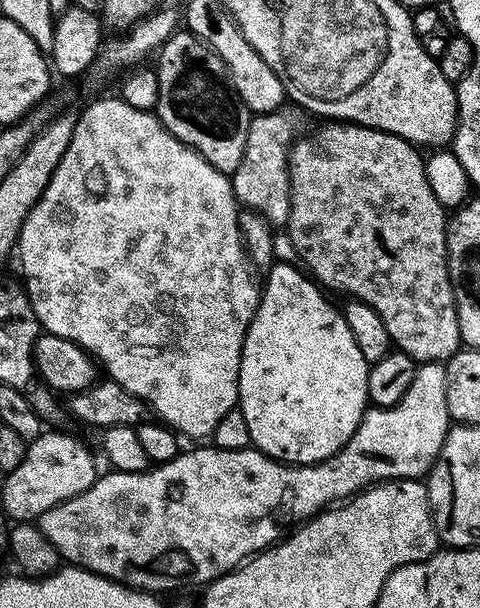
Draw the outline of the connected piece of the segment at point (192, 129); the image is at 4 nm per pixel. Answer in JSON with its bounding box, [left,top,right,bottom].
[155,29,251,176]

